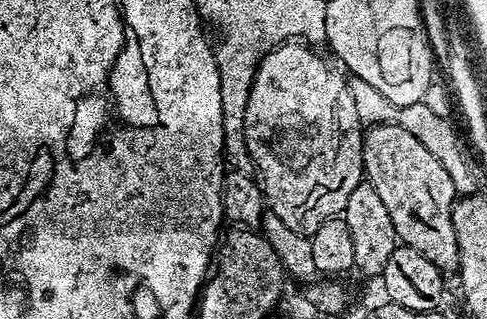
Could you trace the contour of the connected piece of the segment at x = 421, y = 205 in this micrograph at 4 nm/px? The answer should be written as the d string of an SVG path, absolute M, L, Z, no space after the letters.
M377 123L368 126L363 137L363 174L366 182L377 189L385 209L389 209L389 221L393 221L396 240L429 257L439 271L458 272L459 245L453 229L457 192L453 177L445 173L445 165L441 165L441 161L413 137L413 133L397 125Z

